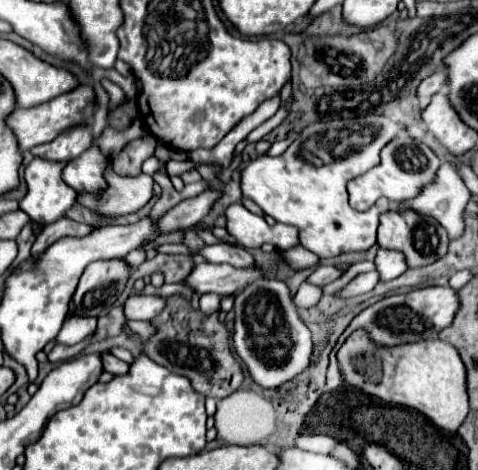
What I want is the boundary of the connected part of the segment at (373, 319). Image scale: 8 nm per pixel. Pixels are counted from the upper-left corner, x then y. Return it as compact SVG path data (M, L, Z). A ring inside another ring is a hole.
M429 286L429 288L421 288L421 290L411 290L407 294L395 294L395 296L389 296L389 298L383 298L383 300L375 302L373 306L365 308L359 316L355 316L353 322L347 326L347 330L337 340L337 344L335 344L335 348L331 352L325 388L335 390L335 388L339 388L343 384L341 376L339 376L335 354L339 350L339 346L347 340L347 336L353 330L365 328L371 334L373 342L385 344L385 346L397 346L397 344L417 342L417 340L425 340L425 338L435 336L441 328L445 328L445 326L449 326L453 322L453 316L457 314L457 310L459 310L459 296L449 286Z

